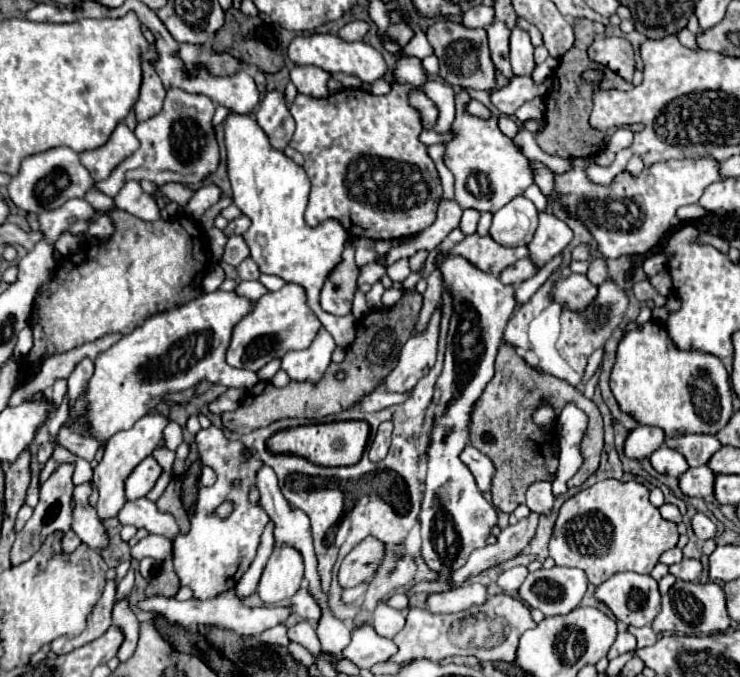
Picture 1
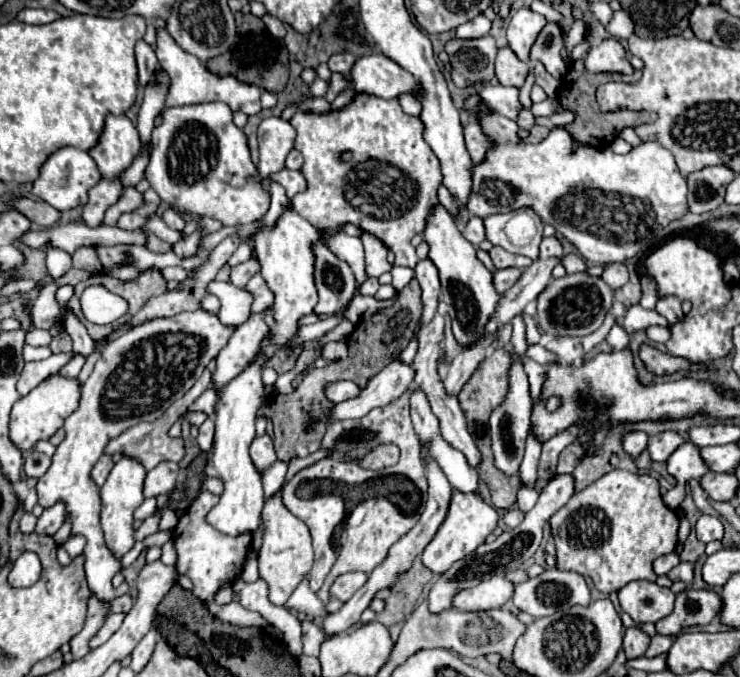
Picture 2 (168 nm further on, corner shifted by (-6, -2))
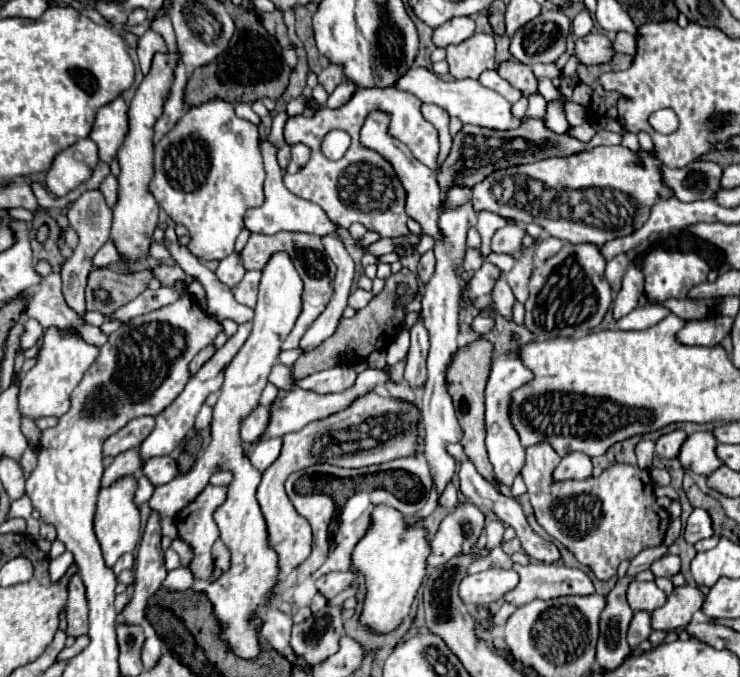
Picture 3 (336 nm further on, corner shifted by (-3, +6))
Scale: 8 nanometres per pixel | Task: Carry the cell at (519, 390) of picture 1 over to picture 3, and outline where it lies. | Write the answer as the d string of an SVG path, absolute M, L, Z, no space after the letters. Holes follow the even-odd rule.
M478 339L478 341L468 343L464 349L460 349L448 367L448 393L452 395L452 401L456 407L456 417L458 417L458 423L462 427L462 433L464 433L460 443L462 443L466 455L474 461L478 473L486 481L494 481L494 471L492 471L492 465L488 461L488 453L486 453L486 445L484 445L484 437L486 437L484 389L488 383L490 367L492 367L492 353L494 353L494 345L488 339Z

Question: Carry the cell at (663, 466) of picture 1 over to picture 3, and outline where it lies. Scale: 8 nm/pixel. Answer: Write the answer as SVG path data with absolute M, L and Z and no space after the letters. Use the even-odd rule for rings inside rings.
M698 431L686 437L680 447L678 459L684 469L708 477L716 467L720 467L720 459L716 459L716 439L710 431Z

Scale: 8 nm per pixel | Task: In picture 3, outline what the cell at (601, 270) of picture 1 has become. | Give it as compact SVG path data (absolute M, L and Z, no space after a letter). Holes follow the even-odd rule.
M624 253L622 255L616 255L614 259L610 259L606 263L604 275L606 275L606 281L610 283L610 287L612 287L614 293L620 289L620 283L622 283L622 277L624 277L626 269L628 269L628 259L626 259Z

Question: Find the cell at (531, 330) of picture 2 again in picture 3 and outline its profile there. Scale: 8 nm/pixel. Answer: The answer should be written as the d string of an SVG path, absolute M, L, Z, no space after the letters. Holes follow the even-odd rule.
M533 245L526 248L526 253L516 261L514 269L506 275L506 281L514 293L514 297L524 303L528 299L528 279L532 273Z

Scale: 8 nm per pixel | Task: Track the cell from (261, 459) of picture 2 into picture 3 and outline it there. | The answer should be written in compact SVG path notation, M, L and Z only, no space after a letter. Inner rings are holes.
M258 405L256 411L252 411L252 415L248 419L244 419L244 423L242 423L242 429L240 429L242 441L246 445L254 445L264 435L264 431L268 427L268 421L270 421L268 407Z

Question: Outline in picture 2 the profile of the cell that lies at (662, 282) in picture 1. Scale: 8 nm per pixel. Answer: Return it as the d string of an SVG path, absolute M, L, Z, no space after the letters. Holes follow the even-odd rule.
M665 297L665 299L659 299L657 301L657 313L663 315L669 325L677 323L679 319L683 319L683 311L681 311L681 301L675 299L675 297Z

